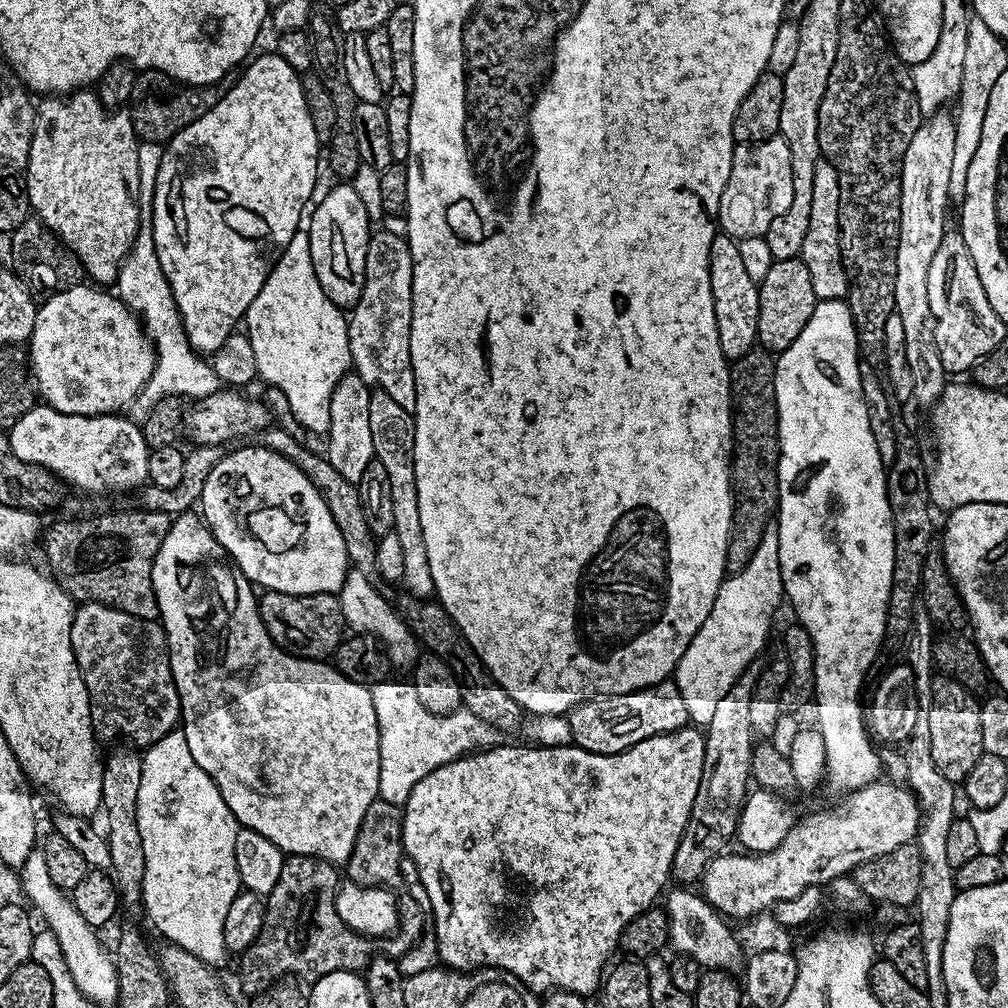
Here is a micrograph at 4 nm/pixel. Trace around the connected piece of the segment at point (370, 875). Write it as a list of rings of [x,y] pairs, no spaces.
[[[381,798],[371,803],[366,814],[363,815],[351,857],[344,866],[344,870],[348,872],[347,879],[364,888],[403,889],[405,887],[402,876],[404,855],[401,828],[403,825],[403,809],[399,805]]]

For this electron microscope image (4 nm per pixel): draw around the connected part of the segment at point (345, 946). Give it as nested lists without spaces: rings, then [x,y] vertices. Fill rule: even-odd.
[[[288,856],[285,859],[282,874],[266,898],[262,930],[239,957],[242,988],[249,996],[259,995],[263,985],[273,983],[275,978],[281,977],[278,976],[281,972],[296,974],[303,983],[313,984],[328,973],[367,969],[374,958],[375,943],[353,931],[338,916],[335,905],[336,872],[333,865],[313,856]],[[307,895],[318,895],[318,904],[310,925],[300,924],[296,928],[298,920],[293,914],[300,906],[299,898]]]

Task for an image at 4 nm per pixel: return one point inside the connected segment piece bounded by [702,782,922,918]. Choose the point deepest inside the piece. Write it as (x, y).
(880, 817)

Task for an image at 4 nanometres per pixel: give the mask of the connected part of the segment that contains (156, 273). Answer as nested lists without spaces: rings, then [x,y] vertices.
[[[141,227],[140,233],[136,235],[130,254],[120,267],[114,288],[123,304],[136,313],[156,349],[156,369],[138,397],[138,404],[141,404],[142,409],[148,410],[160,399],[168,396],[183,396],[195,402],[221,391],[222,385],[214,374],[211,363],[201,353],[195,352],[186,338],[184,320],[174,302],[170,282],[162,270],[162,262],[158,260],[151,227]]]

